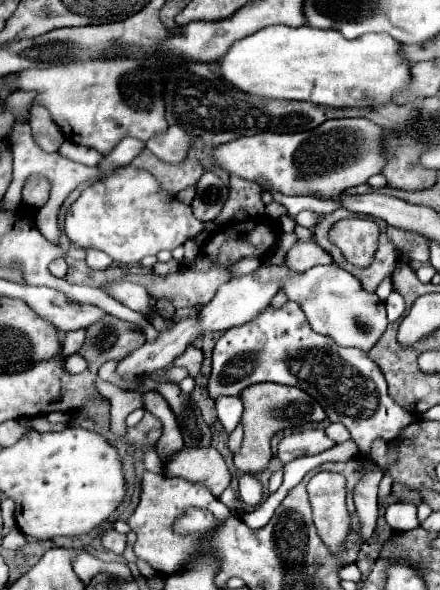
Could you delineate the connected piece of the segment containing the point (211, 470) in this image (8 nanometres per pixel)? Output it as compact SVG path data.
M183 447L163 463L163 475L205 483L215 497L219 497L231 481L225 459L213 447Z

